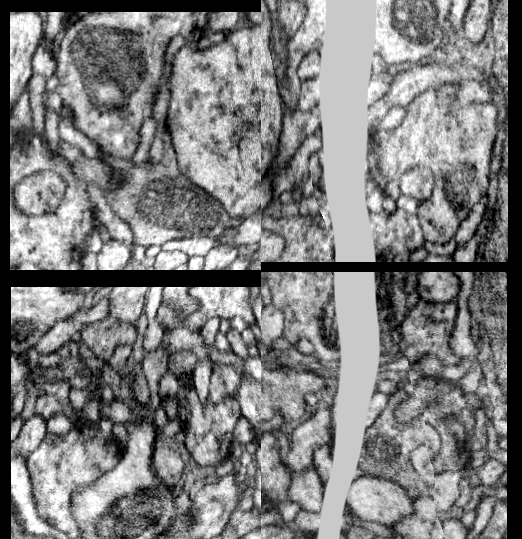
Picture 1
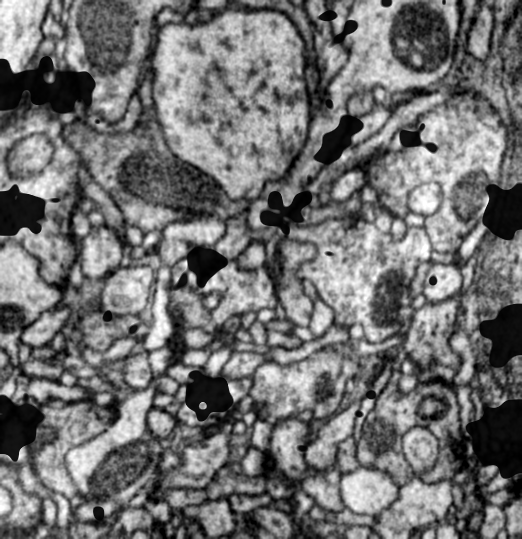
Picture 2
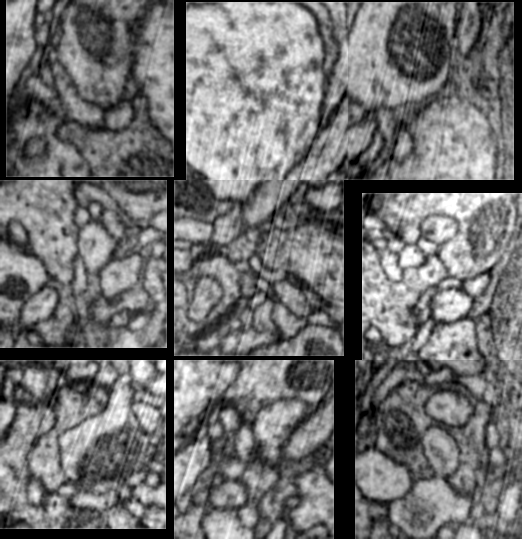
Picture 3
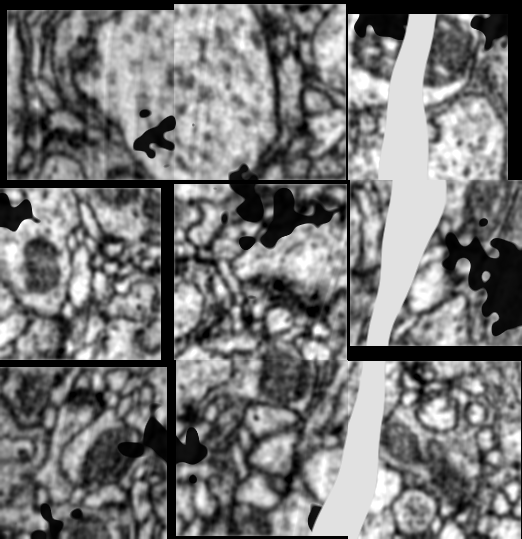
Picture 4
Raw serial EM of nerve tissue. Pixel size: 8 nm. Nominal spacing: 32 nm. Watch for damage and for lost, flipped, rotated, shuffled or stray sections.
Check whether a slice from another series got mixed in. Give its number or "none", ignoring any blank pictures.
none

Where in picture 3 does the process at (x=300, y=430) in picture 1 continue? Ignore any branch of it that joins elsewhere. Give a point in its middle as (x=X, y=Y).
(x=312, y=435)

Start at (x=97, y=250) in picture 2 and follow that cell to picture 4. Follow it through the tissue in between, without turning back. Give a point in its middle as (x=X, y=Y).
(x=79, y=292)

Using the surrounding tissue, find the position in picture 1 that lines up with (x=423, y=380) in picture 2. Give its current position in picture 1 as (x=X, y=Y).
(x=420, y=380)

